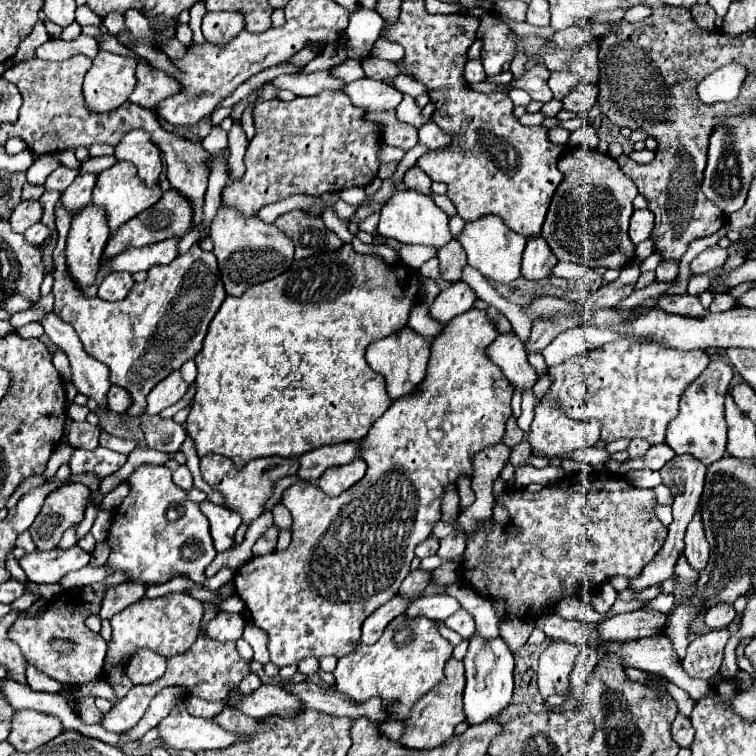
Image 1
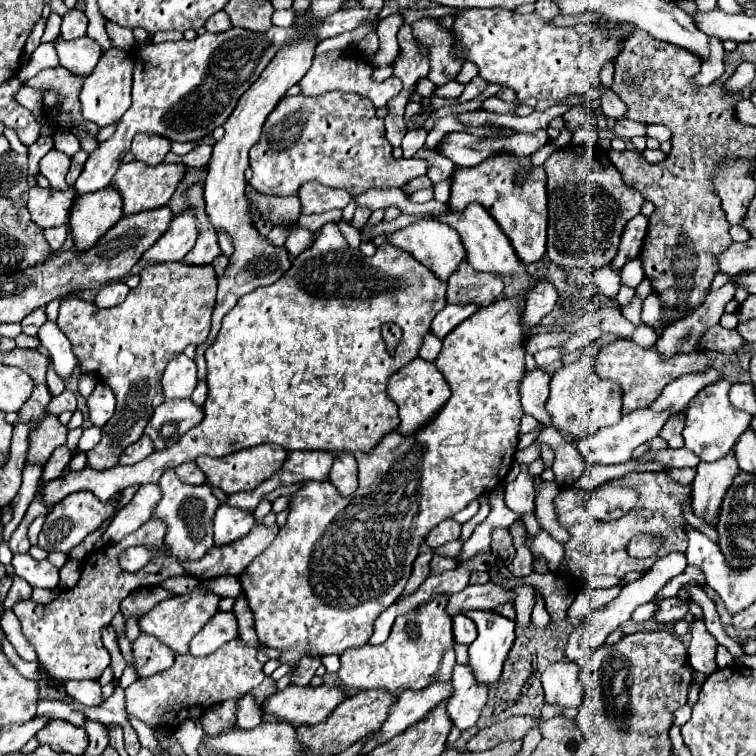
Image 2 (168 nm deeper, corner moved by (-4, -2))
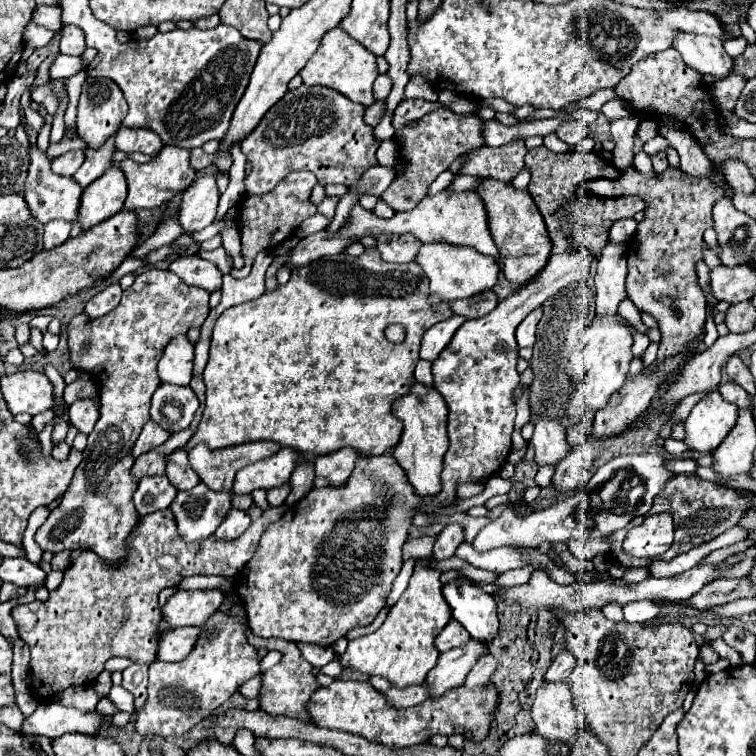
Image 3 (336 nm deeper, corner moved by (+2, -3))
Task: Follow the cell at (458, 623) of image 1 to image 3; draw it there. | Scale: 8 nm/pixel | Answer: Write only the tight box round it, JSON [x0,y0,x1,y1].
[434,621,468,653]

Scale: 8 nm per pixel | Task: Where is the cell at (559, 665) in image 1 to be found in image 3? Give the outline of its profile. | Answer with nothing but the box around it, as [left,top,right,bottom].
[532,683,584,741]

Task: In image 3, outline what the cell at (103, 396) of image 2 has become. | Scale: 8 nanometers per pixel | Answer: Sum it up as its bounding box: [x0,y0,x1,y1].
[68,399,98,433]

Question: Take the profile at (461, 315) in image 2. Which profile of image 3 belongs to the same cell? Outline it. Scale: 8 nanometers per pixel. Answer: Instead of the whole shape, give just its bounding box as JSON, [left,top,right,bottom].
[420,315,466,361]

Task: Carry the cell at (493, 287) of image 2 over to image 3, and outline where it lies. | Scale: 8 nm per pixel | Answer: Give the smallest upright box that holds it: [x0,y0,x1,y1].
[450,291,498,319]

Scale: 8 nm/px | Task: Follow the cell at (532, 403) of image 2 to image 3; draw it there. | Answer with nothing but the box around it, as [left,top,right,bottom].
[530,417,572,467]

